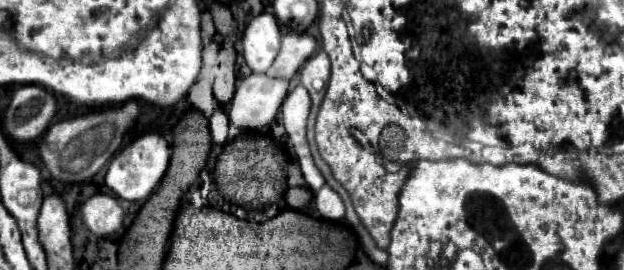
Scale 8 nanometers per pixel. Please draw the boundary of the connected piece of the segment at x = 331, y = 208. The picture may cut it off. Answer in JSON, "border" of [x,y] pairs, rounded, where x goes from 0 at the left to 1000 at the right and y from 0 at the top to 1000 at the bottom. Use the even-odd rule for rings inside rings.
{"border":[[[524,678],[505,715],[505,759],[508,759],[508,781],[518,804],[524,804],[524,811],[537,811],[540,819],[540,811],[546,811],[553,796],[550,737]]]}

